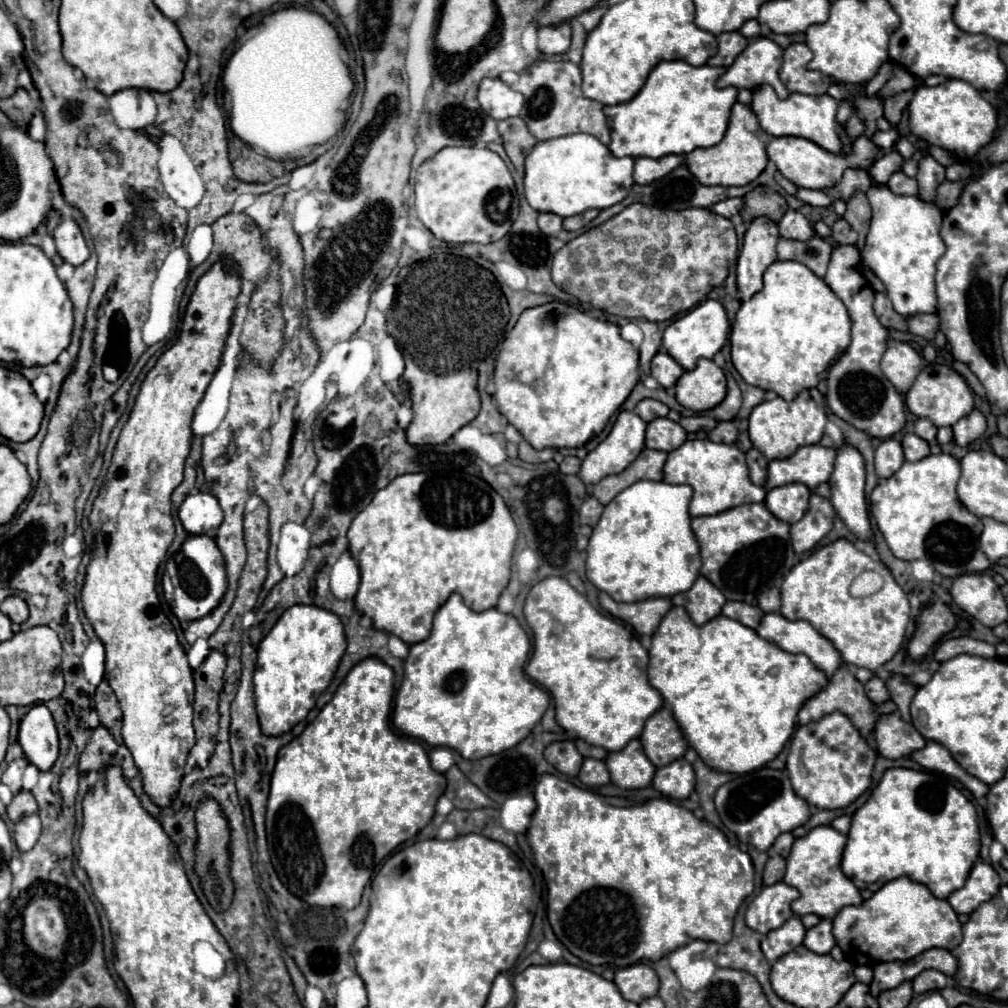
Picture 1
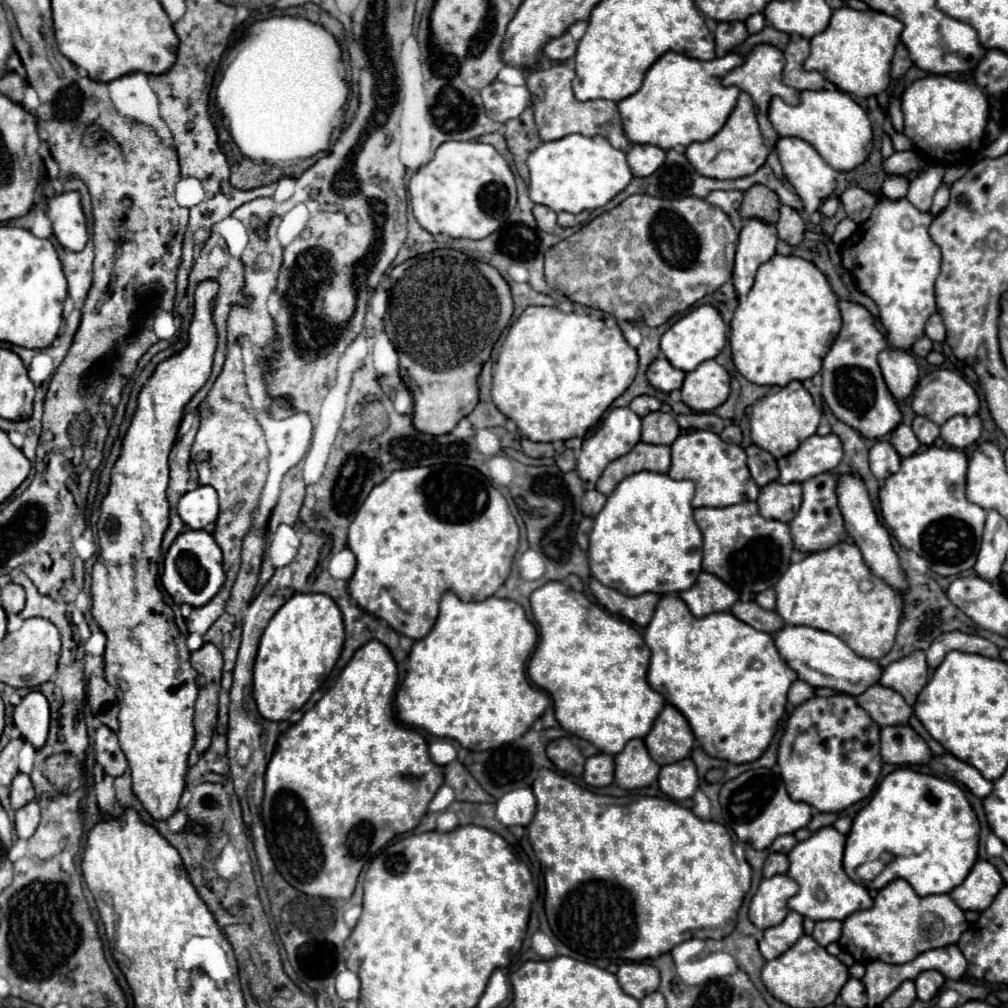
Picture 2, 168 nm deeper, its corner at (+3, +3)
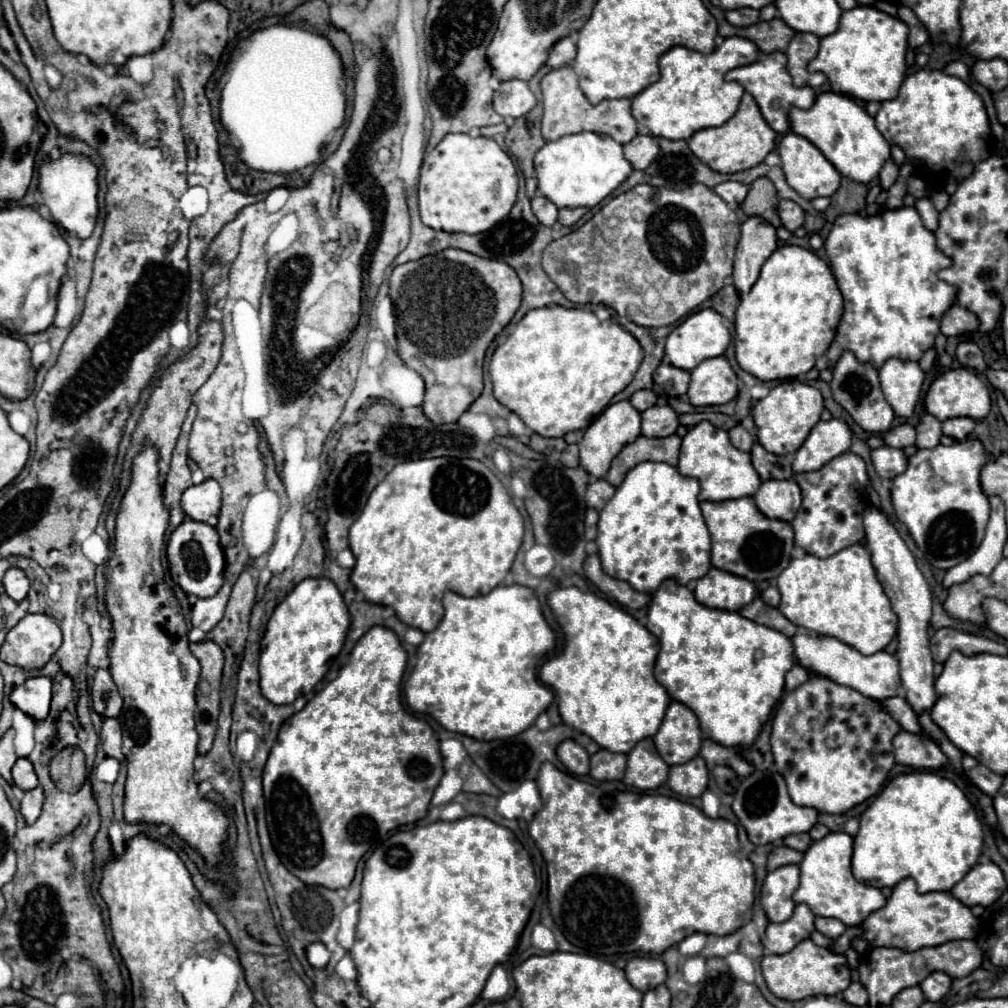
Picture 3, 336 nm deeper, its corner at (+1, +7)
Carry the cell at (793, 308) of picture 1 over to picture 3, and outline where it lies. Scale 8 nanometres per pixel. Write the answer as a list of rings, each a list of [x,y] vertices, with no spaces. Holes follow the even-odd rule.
[[[783,245],[777,251],[773,251],[773,255],[765,261],[751,293],[745,299],[741,299],[741,305],[737,307],[734,336],[737,363],[741,365],[741,369],[745,369],[761,381],[793,379],[801,373],[807,373],[815,367],[815,361],[831,345],[841,315],[843,297],[829,265],[809,249],[797,245]]]

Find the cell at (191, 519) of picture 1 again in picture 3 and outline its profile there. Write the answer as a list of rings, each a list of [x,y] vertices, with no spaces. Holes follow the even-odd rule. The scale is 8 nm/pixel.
[[[207,479],[199,485],[189,487],[181,497],[183,511],[195,521],[207,521],[221,509],[221,487],[217,481]]]

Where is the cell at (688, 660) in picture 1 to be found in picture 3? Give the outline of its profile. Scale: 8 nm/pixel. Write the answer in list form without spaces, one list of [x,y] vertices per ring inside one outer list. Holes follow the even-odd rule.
[[[665,579],[655,591],[647,619],[647,629],[661,643],[655,679],[667,689],[671,699],[689,705],[689,709],[697,713],[705,737],[725,747],[751,745],[757,739],[763,723],[769,719],[775,703],[783,695],[785,673],[795,665],[793,641],[775,629],[741,617],[741,613],[701,605],[689,587],[679,585],[673,579]]]

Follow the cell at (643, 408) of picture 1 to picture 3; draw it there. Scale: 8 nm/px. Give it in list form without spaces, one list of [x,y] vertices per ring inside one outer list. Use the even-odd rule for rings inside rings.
[[[647,389],[637,391],[637,393],[631,397],[631,405],[633,405],[637,411],[645,411],[645,409],[653,407],[655,401],[657,401],[655,393],[653,393],[653,391],[647,391]]]

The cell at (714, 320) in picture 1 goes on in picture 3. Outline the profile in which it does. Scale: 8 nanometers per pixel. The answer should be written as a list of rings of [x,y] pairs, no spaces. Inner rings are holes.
[[[703,309],[703,311],[697,311],[693,315],[689,315],[679,327],[675,327],[671,331],[671,335],[667,337],[665,355],[667,355],[667,359],[669,359],[669,363],[673,367],[691,371],[701,361],[723,355],[727,345],[729,345],[729,341],[731,341],[731,335],[729,335],[729,329],[723,323],[723,317],[717,311],[713,311],[713,309]]]

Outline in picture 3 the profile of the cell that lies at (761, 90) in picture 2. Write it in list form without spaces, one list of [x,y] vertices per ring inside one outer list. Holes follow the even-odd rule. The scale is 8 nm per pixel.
[[[771,53],[771,55],[763,55],[759,61],[751,63],[751,65],[743,65],[743,67],[737,67],[737,69],[731,69],[727,75],[725,75],[727,81],[737,81],[745,87],[745,91],[749,91],[765,121],[771,125],[773,131],[777,133],[783,133],[789,129],[789,111],[793,107],[797,109],[809,109],[815,101],[815,91],[809,89],[809,87],[795,87],[789,73],[787,73],[787,57],[785,53]]]

